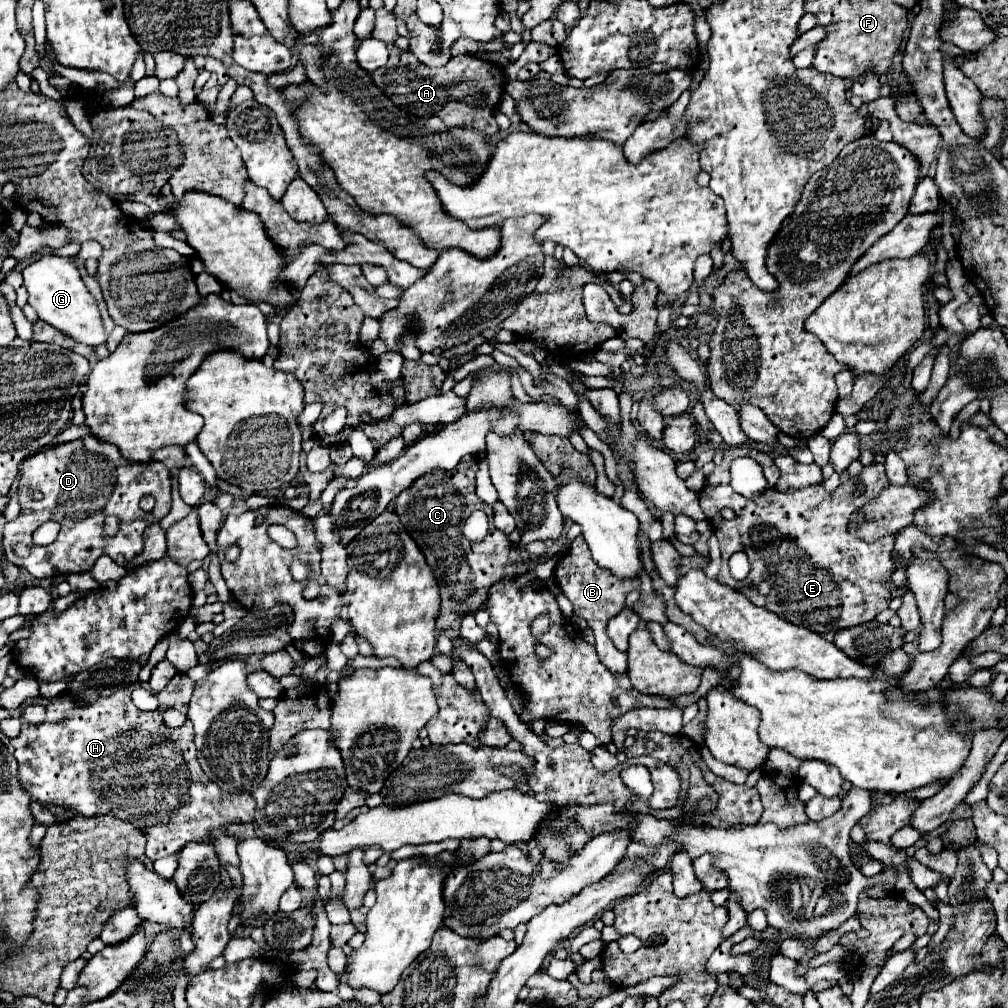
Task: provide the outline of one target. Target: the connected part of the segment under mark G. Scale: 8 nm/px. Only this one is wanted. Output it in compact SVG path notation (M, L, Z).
M44 256L34 264L24 268L24 286L28 290L28 304L38 312L38 318L48 322L50 326L58 328L66 336L82 342L86 346L100 346L108 340L102 324L102 316L94 296L84 286L80 272L72 258L58 258L58 256Z

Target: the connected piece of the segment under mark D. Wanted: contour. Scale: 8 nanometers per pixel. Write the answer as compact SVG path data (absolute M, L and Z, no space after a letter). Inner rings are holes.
M84 436L62 446L52 446L26 458L22 462L18 494L22 512L16 520L4 526L4 556L8 562L26 568L36 578L90 572L94 562L104 554L104 542L112 542L112 560L126 566L142 550L144 528L160 522L172 506L170 472L162 462L128 462L114 446L92 436ZM36 490L42 492L42 500L38 502L30 496L30 492ZM142 496L152 496L156 500L156 506L150 512L140 510L138 502ZM110 514L120 518L120 532L114 538L104 538L104 518ZM48 520L62 526L60 536L50 546L36 546L32 542L32 534ZM16 544L26 544L30 548L30 556L18 558L14 552Z

